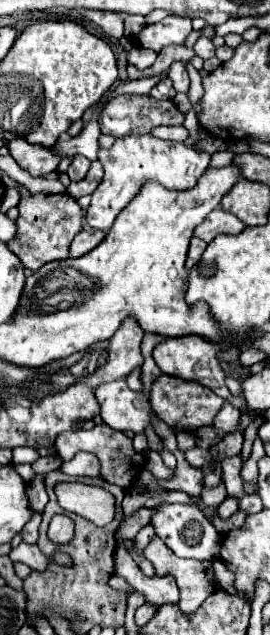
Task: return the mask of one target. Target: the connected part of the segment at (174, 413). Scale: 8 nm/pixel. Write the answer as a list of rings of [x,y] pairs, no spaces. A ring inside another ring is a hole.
[[[159,375],[153,381],[151,391],[149,391],[149,403],[151,403],[151,409],[155,411],[155,415],[161,421],[165,421],[169,427],[175,427],[175,429],[183,429],[183,427],[185,429],[197,429],[197,427],[211,425],[213,417],[223,407],[223,399],[217,397],[207,387],[201,387],[199,383],[193,383],[193,381],[169,377],[169,375]]]

